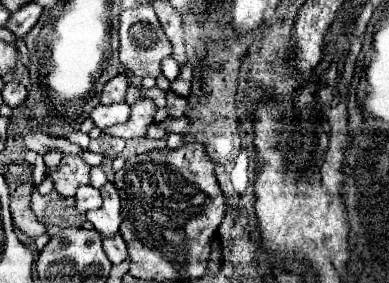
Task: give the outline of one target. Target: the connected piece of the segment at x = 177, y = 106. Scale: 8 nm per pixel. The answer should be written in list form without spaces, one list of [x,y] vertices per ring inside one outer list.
[[[168,90],[166,94],[168,94],[168,104],[166,104],[168,114],[170,114],[172,118],[180,118],[180,116],[184,116],[186,110],[188,110],[188,98],[178,96],[178,94],[174,94],[172,90]]]

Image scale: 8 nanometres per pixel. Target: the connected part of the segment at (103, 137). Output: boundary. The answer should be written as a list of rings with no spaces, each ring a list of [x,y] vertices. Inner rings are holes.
[[[100,134],[100,138],[96,138],[96,140],[90,142],[88,150],[96,152],[96,154],[102,154],[102,156],[116,158],[124,150],[124,140],[108,136],[108,134]]]

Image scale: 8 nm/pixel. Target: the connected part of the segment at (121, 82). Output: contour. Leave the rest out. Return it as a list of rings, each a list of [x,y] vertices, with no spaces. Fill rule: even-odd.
[[[118,74],[112,80],[106,82],[104,90],[102,90],[102,104],[114,104],[114,102],[122,102],[126,98],[126,90],[130,86],[130,80],[126,74]]]

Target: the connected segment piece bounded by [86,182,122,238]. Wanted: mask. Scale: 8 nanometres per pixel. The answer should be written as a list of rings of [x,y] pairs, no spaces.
[[[108,182],[102,190],[104,206],[100,210],[92,210],[86,214],[86,220],[92,222],[94,230],[98,230],[102,236],[114,236],[120,230],[122,224],[122,212],[120,212],[120,198],[112,182]]]

